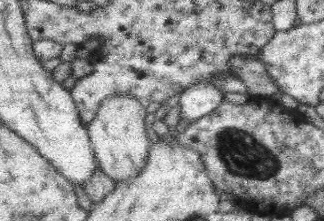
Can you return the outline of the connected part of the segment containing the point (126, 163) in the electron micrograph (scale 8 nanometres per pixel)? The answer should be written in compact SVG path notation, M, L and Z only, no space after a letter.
M116 93L104 101L97 119L88 126L100 168L118 183L142 175L148 166L153 147L147 133L147 115L147 106L140 99Z

